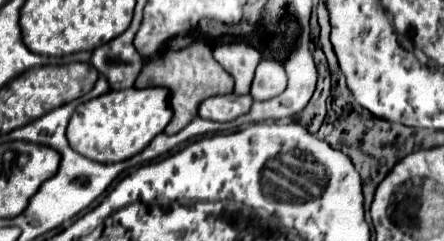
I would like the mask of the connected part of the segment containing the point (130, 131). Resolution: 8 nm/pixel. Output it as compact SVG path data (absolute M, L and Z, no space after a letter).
M128 88L128 90L112 90L94 100L80 104L68 124L68 142L82 156L94 162L122 162L142 152L150 140L164 132L166 124L172 118L170 108L170 92L168 88Z

